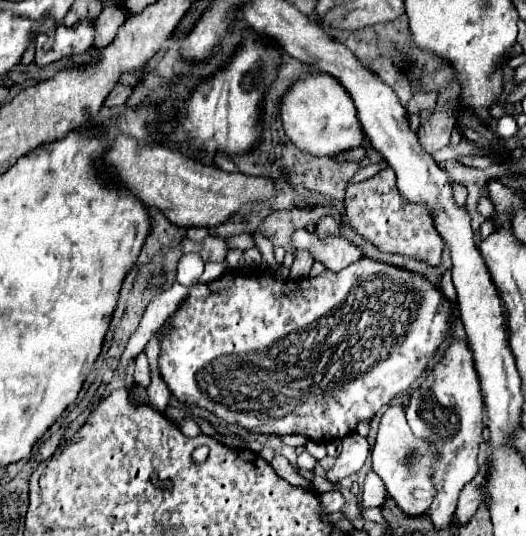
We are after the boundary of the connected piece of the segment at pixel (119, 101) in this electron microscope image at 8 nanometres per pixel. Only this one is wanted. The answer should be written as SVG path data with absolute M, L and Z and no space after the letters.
M116 85L112 91L110 91L110 95L106 97L106 101L104 101L104 105L106 107L120 107L120 105L124 105L126 103L126 99L130 97L130 93L132 93L132 89L130 87L124 87L124 85Z

